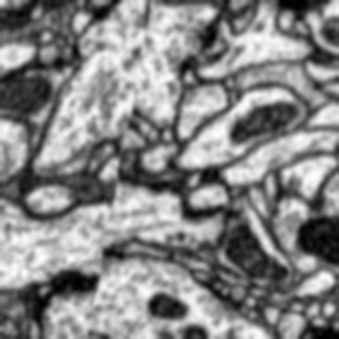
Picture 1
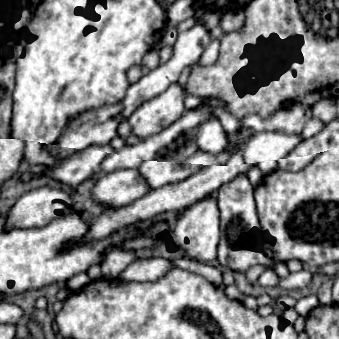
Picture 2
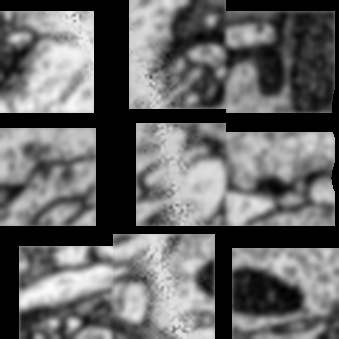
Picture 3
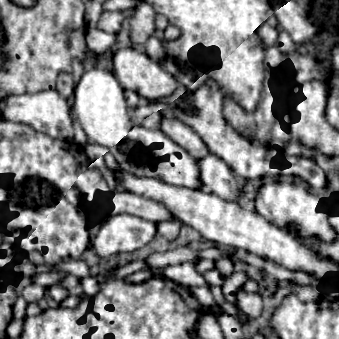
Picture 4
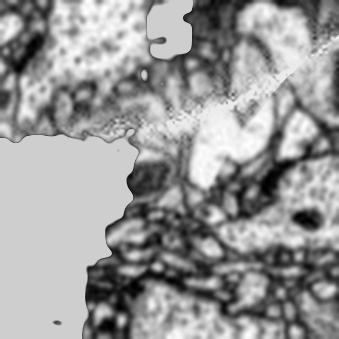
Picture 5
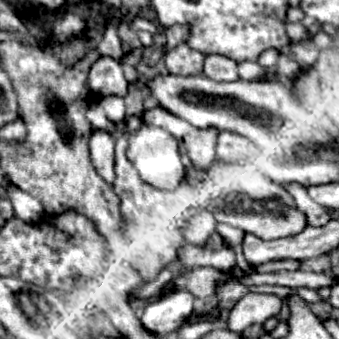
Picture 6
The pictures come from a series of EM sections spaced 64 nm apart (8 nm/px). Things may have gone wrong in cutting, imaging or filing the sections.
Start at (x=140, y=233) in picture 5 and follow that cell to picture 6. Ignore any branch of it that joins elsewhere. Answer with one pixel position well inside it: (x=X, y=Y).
(x=311, y=243)

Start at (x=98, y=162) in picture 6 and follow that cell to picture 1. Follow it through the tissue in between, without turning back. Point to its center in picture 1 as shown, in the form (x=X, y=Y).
(x=305, y=178)

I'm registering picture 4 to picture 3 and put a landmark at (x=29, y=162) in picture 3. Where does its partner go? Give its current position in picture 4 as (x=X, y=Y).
(x=224, y=94)

